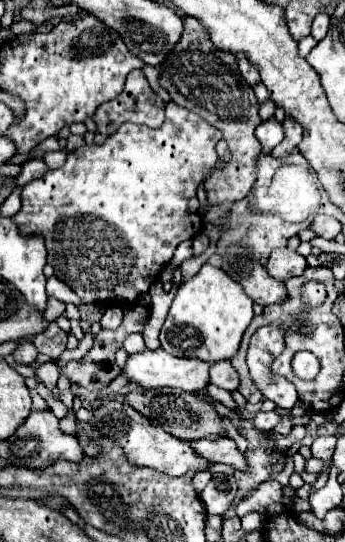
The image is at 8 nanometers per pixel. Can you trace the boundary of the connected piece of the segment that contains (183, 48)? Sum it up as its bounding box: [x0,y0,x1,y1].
[160,16,262,204]

